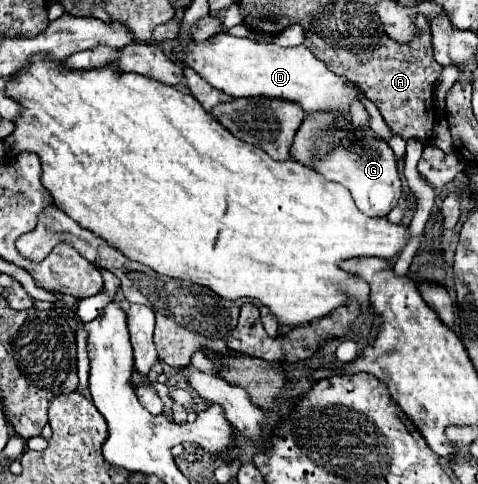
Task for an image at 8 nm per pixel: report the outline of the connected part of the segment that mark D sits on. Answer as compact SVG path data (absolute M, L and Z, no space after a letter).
M223 31L207 39L205 43L193 41L193 47L189 47L189 55L181 55L181 45L179 45L177 57L185 65L201 73L201 77L209 81L213 87L233 97L283 99L283 101L297 103L305 113L331 111L337 115L347 115L355 101L361 103L359 89L349 81L345 81L341 75L333 73L305 45L281 47L275 43L239 39Z

